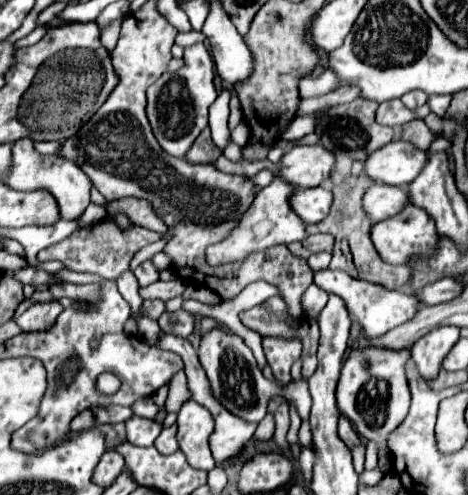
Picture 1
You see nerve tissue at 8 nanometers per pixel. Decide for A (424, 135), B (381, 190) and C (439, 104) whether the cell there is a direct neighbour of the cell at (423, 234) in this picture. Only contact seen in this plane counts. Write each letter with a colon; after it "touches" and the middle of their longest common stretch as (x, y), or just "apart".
A: apart
B: touches (390, 216)
C: apart

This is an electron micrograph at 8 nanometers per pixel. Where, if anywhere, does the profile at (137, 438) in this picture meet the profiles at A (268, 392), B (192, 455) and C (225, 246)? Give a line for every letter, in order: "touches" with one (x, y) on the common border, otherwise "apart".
A: apart
B: apart
C: apart

